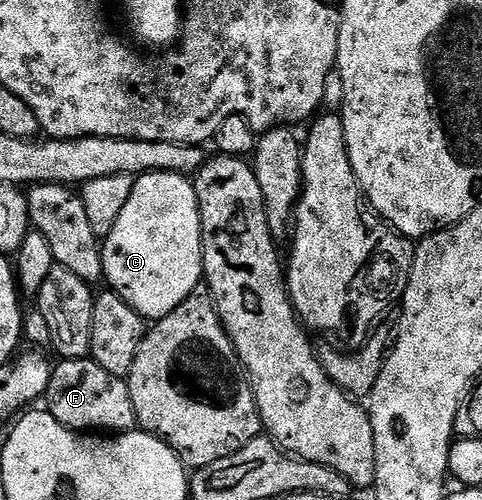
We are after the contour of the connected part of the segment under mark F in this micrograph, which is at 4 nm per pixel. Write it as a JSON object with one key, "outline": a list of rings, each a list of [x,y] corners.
{"outline":[[[90,358],[60,359],[58,363],[51,369],[45,404],[61,426],[80,434],[118,434],[136,427],[133,398],[129,398],[129,386],[124,377],[101,370],[101,366]]]}

